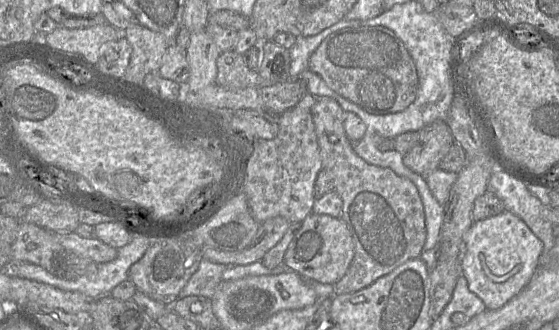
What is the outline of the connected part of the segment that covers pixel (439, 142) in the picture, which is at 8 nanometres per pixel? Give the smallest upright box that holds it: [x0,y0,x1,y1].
[403,120,455,178]

